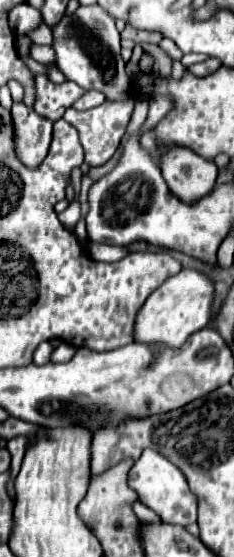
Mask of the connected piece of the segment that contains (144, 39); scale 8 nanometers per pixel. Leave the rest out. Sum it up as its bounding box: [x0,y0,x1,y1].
[123,27,161,43]

